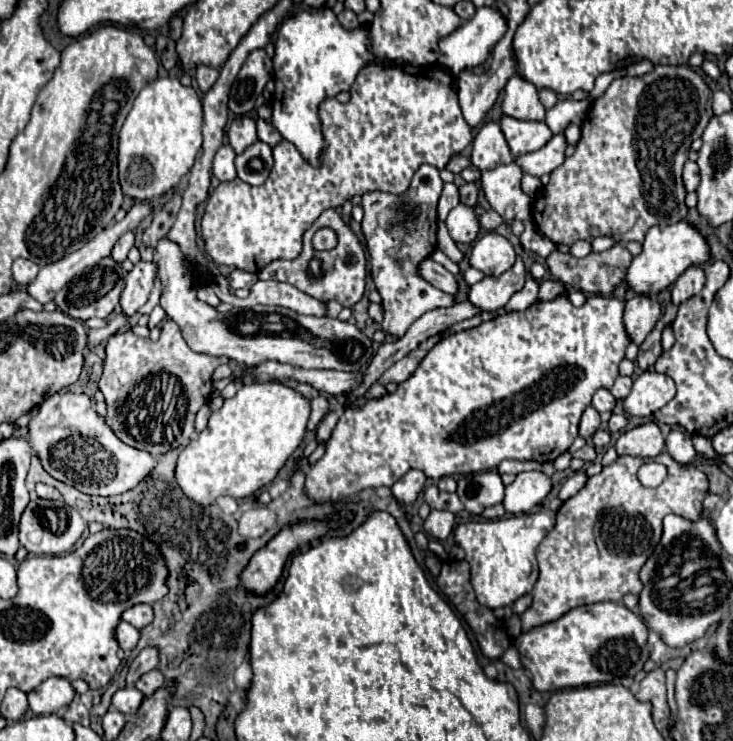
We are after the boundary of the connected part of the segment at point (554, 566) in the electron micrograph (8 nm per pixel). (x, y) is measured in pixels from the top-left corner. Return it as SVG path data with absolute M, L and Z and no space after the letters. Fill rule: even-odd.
M663 452L655 458L655 462L667 466L667 478L657 488L645 488L637 478L637 470L645 462L651 462L651 460L635 458L635 456L619 456L613 464L605 466L601 474L591 476L587 480L587 484L573 498L563 502L561 510L557 512L555 528L543 538L541 546L537 548L539 578L533 588L533 604L529 610L525 610L521 614L523 632L529 632L543 624L549 624L549 622L561 618L563 614L567 614L569 610L583 606L583 604L595 604L595 602L603 602L603 600L621 602L623 596L629 592L639 594L643 590L639 572L661 540L663 518L667 514L679 514L681 518L685 518L689 522L699 520L701 502L707 496L707 476L695 466L685 468L685 466L677 464L667 452Z

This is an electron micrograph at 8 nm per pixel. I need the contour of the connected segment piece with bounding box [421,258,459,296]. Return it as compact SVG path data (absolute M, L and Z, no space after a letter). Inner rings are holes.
M427 258L425 262L421 262L421 276L423 276L427 282L431 282L433 286L437 286L439 290L443 290L443 292L447 292L447 294L451 294L451 296L455 296L457 290L459 290L455 276L453 276L451 272L447 272L441 264L437 264L437 262L431 260L431 258Z

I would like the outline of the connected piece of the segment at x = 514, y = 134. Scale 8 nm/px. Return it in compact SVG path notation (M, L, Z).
M511 116L501 118L501 130L515 158L543 148L545 142L549 142L553 136L551 128L545 122L523 122Z

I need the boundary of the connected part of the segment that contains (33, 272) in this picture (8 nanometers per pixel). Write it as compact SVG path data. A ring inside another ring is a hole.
M17 258L13 262L13 278L17 284L21 286L27 286L33 278L37 278L39 274L39 266L31 260L25 260L25 258Z

